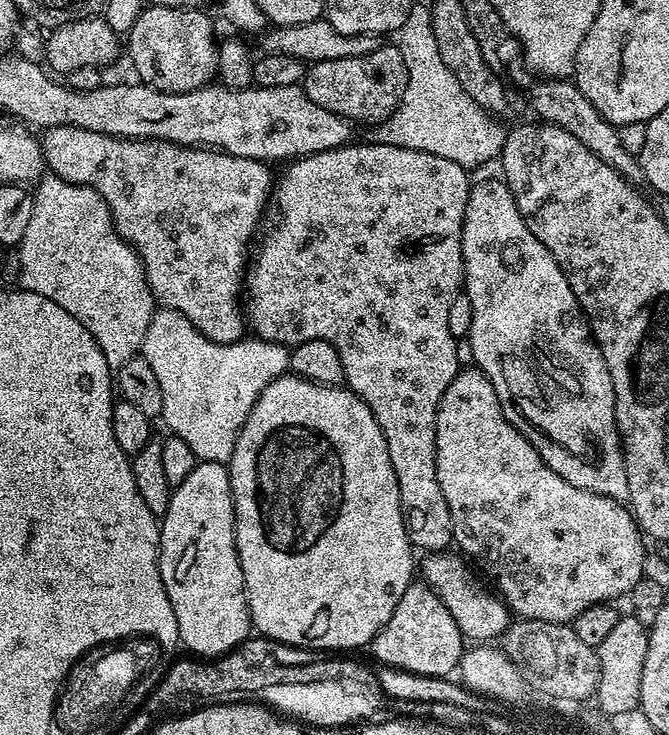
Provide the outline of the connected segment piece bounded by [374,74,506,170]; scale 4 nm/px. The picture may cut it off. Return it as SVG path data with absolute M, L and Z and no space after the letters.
M454 74L448 76L448 80L412 80L412 92L401 94L392 115L375 129L374 140L378 144L393 144L410 150L422 150L426 154L438 154L438 158L450 158L450 162L458 162L458 166L475 170L479 164L488 164L491 160L493 163L504 149L505 129L500 129L492 120L495 119L483 112L478 102L474 102L474 98L458 86L458 78L454 78Z

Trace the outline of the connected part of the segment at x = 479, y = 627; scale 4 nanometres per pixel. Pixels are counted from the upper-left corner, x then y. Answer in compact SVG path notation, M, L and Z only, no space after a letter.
M445 550L425 555L423 559L424 565L421 568L419 565L418 568L419 575L425 584L430 585L436 591L438 598L442 598L446 610L450 610L450 616L454 618L454 622L458 622L458 630L464 635L465 641L492 642L495 641L492 640L495 636L496 639L503 637L510 623L508 605L495 591L487 592L476 581L477 573L469 567L463 555L452 550Z

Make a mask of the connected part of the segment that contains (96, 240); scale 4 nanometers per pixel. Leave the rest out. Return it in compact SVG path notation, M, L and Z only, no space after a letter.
M51 174L40 177L34 188L30 222L18 245L20 254L19 287L25 292L42 294L50 302L58 302L66 314L74 314L98 342L102 358L113 370L126 366L130 358L141 355L146 330L158 307L144 273L140 255L116 233L106 202L85 184L71 184Z

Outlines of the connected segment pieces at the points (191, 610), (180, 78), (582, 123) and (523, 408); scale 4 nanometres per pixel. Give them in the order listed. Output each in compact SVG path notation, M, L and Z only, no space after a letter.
M202 460L186 474L186 482L171 489L169 508L159 521L160 577L178 618L180 643L200 658L219 658L240 647L250 636L248 601L244 598L242 566L236 553L236 515L232 509L232 487L224 464Z
M153 3L145 7L144 13L134 22L134 26L126 33L126 52L132 59L132 68L137 72L139 83L148 84L163 92L189 92L195 88L203 88L208 79L216 76L217 37L212 37L212 20L207 11L199 8L167 8Z
M568 78L539 79L528 88L528 104L537 112L539 119L546 124L553 124L578 138L586 150L590 150L606 166L618 170L631 184L640 186L645 183L645 178L637 157L631 156L626 150L622 150L622 140L620 138L620 129L617 125L604 120L594 106L583 96L576 88L575 83Z
M503 179L480 180L468 189L468 201L466 202L466 218L462 226L462 258L464 259L464 283L463 295L470 298L470 306L474 309L474 318L470 322L470 330L467 338L473 350L472 363L486 374L490 386L494 386L494 394L498 394L498 402L502 414L526 439L532 443L534 450L570 486L578 486L582 490L590 490L594 494L602 494L611 500L627 501L628 483L626 482L626 466L624 465L624 449L620 442L620 427L616 424L616 399L614 398L614 382L610 378L610 370L600 353L600 347L592 339L592 330L588 326L588 320L580 308L578 298L574 298L574 290L570 290L570 282L566 282L566 274L554 262L550 250L534 238L530 226L522 218L518 206L514 202L514 194L510 194L507 184Z

